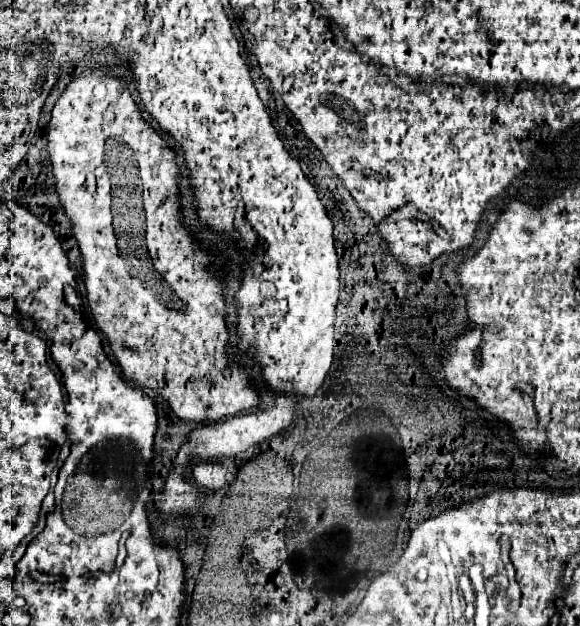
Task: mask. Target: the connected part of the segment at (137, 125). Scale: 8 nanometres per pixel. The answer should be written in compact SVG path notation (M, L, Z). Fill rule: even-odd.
M85 72L75 78L53 108L47 140L61 210L73 226L73 236L85 260L91 314L99 330L107 336L125 378L163 396L171 410L183 420L219 420L243 408L253 408L259 398L251 388L249 374L241 368L229 368L225 360L229 336L225 318L221 316L225 314L219 282L221 274L205 270L209 260L207 252L195 246L191 236L181 228L177 214L179 167L173 162L173 150L141 118L125 84L103 72ZM143 252L149 252L149 260L153 260L153 270L157 274L147 274Z

